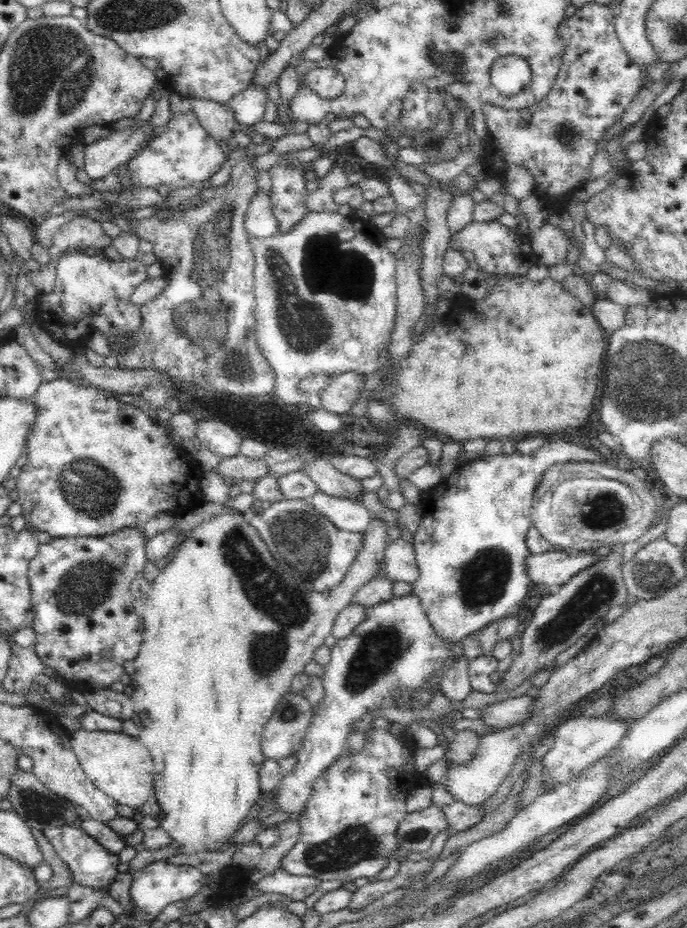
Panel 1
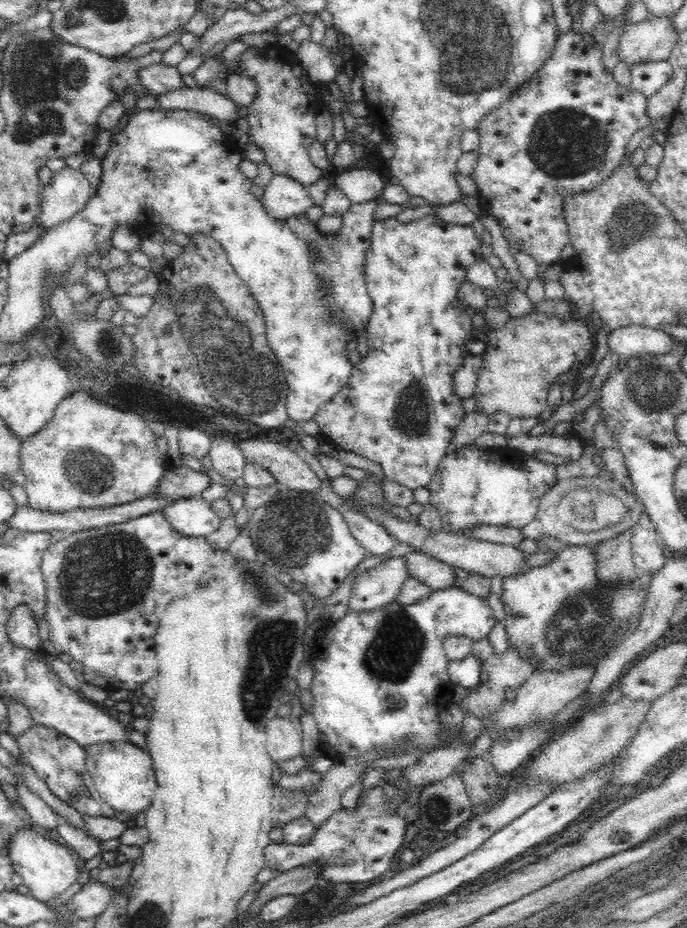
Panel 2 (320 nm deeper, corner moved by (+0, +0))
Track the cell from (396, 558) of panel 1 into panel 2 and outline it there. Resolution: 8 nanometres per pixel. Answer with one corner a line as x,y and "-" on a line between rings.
410,551
405,554
410,576
425,582
432,590
446,590
456,586
455,567
430,558
430,556

